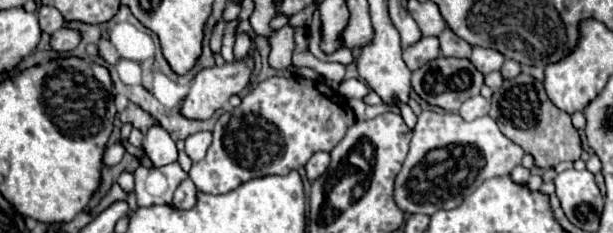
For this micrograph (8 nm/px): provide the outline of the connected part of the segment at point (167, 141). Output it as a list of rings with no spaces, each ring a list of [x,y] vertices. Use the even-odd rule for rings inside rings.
[[[153,126],[143,140],[143,148],[151,160],[151,164],[155,168],[165,166],[165,164],[173,164],[177,162],[177,146],[173,142],[173,138],[161,128],[161,126]]]

